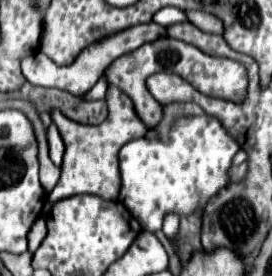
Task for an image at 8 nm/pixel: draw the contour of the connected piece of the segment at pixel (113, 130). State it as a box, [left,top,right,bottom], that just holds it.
[43,86,149,214]

